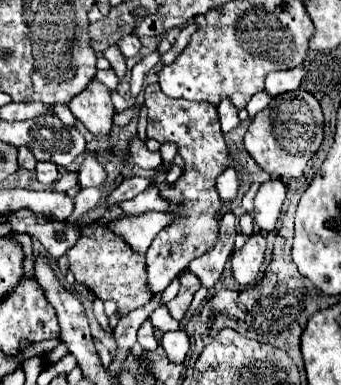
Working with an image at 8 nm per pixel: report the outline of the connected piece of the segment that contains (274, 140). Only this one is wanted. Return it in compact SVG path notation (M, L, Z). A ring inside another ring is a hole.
M295 90L279 94L267 108L257 112L245 134L245 150L255 162L273 178L299 178L317 152L317 138L323 136L323 112L313 94L307 90Z

